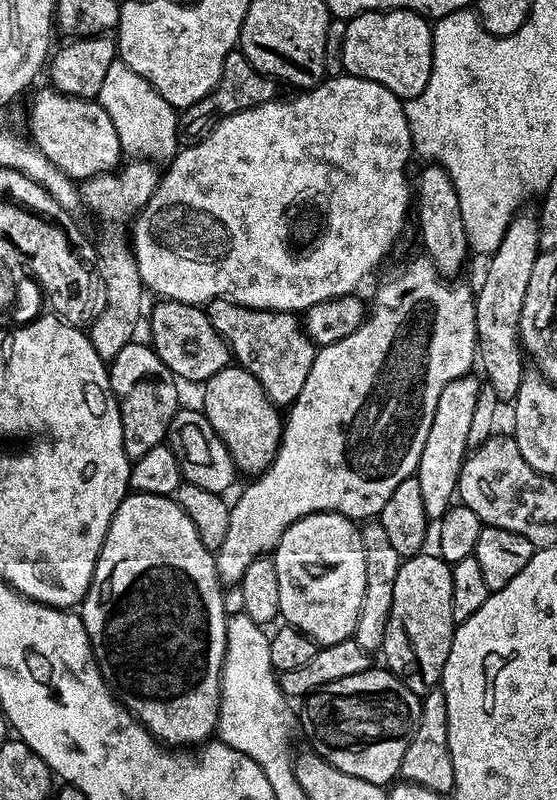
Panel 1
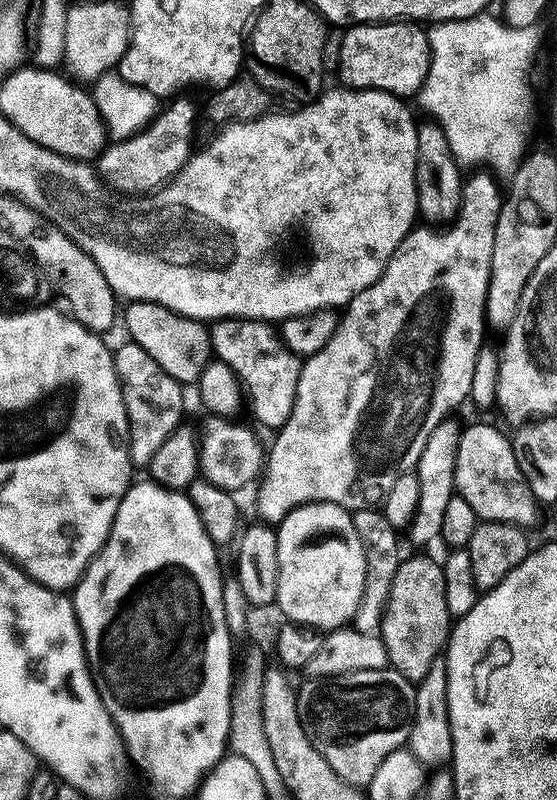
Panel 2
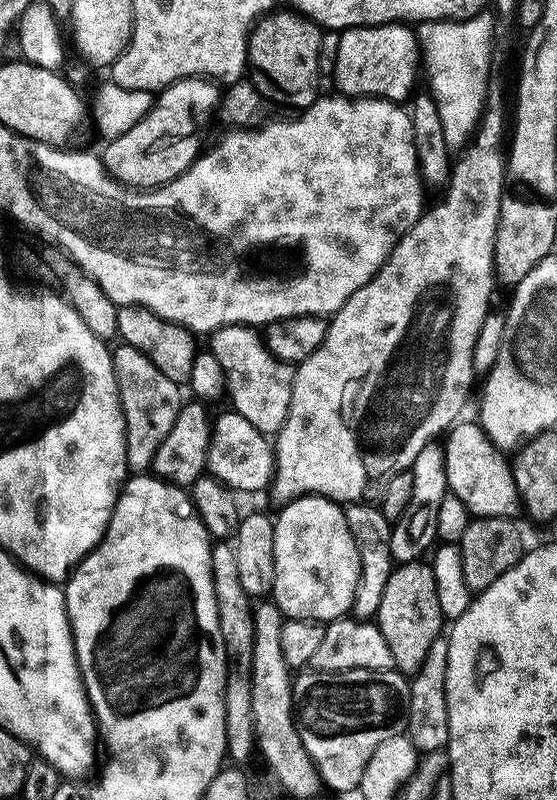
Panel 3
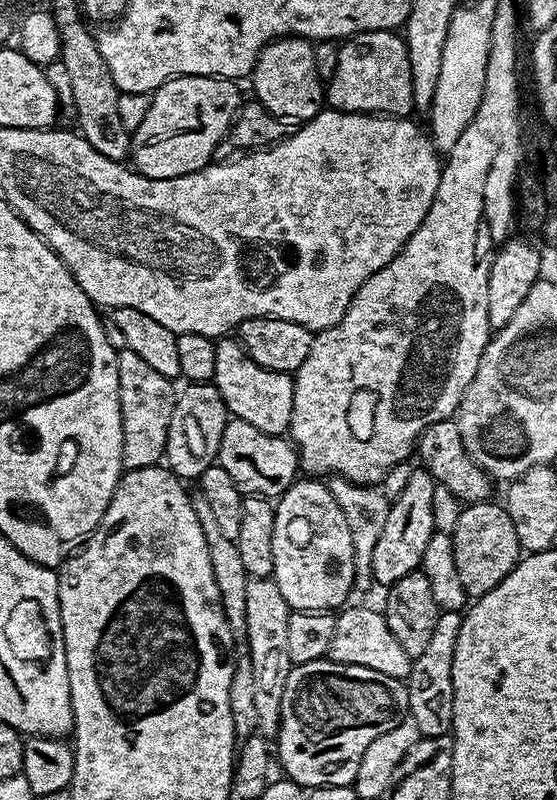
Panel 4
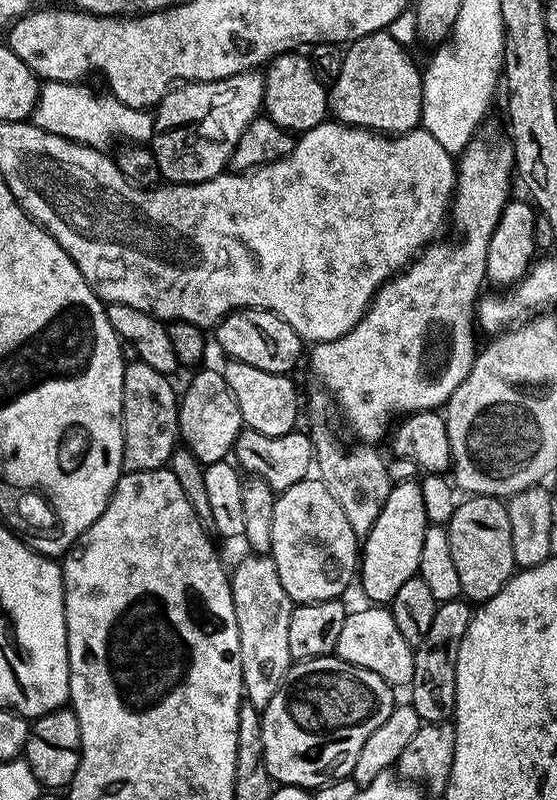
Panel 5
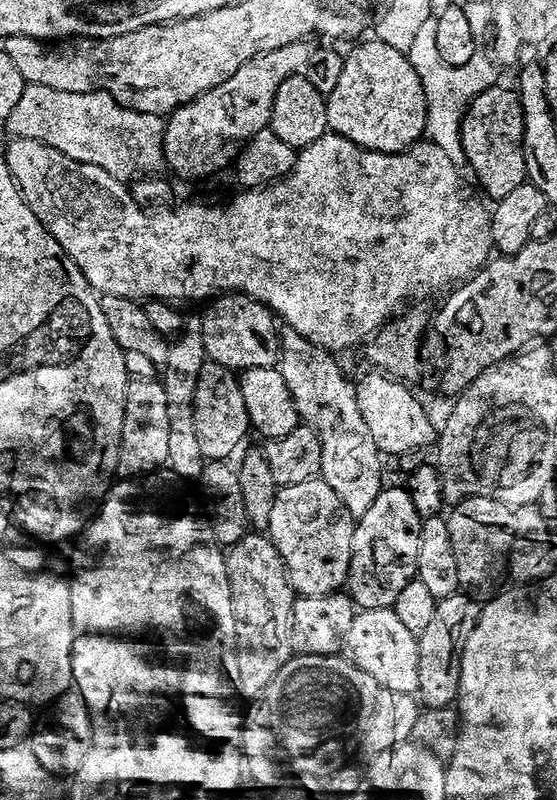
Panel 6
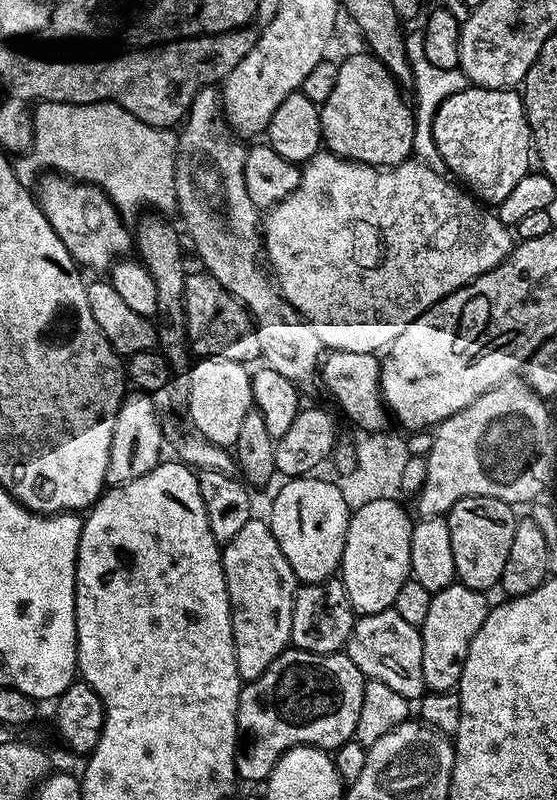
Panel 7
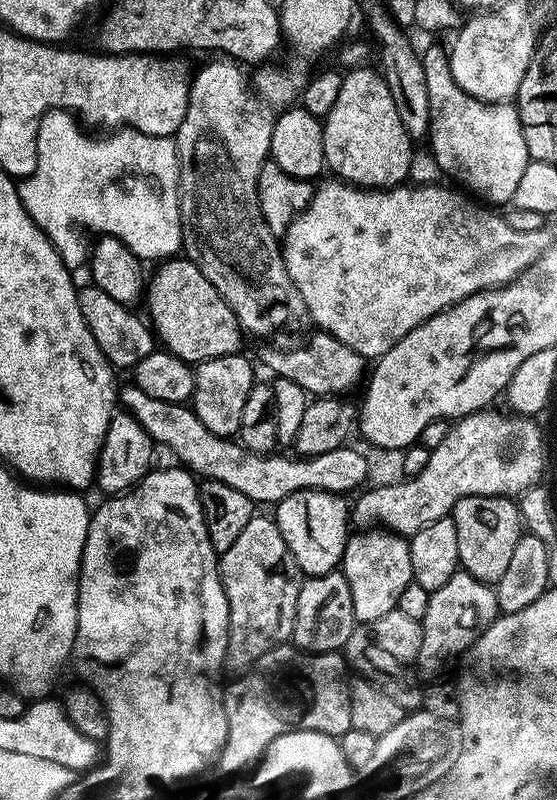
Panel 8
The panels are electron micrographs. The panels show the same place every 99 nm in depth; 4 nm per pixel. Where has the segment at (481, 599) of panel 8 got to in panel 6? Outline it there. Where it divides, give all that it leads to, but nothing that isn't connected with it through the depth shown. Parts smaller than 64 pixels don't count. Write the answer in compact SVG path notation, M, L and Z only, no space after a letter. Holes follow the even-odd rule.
M468 594L447 596L436 601L430 623L418 634L418 686L415 695L425 708L447 708L457 703L462 650L466 646L466 638L470 638L470 630L474 630L480 617L481 605L475 602Z

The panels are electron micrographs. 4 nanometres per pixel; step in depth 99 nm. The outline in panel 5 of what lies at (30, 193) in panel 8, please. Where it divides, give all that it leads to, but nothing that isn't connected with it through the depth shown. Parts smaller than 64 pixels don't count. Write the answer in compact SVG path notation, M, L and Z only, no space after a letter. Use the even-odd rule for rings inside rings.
M57 80L43 81L30 117L31 123L37 124L50 134L58 134L67 140L101 150L107 149L107 144L115 145L117 142L143 145L152 126L153 113L150 111L147 116L139 116L137 108L126 106L111 94L99 96L86 85L84 82L71 84Z

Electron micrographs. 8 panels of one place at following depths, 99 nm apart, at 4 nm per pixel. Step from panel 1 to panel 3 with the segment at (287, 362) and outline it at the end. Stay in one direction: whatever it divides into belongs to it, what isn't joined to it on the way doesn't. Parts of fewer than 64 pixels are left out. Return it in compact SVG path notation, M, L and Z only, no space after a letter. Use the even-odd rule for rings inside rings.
M246 324L222 326L211 333L210 350L222 366L226 385L226 400L229 400L231 411L242 414L250 426L265 434L279 433L286 422L290 410L292 383L296 377L296 368L270 354L264 344L261 333L255 327Z

